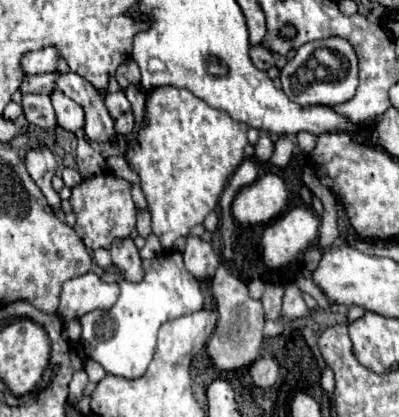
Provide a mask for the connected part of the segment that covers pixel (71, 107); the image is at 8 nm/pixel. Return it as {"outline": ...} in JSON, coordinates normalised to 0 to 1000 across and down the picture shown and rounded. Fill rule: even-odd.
{"outline":[[[133,221],[128,240],[133,240],[138,273],[143,273],[143,297],[153,307],[178,312],[178,317],[198,317],[213,302],[213,269],[193,245],[183,245],[178,235],[168,235],[153,221]]]}

